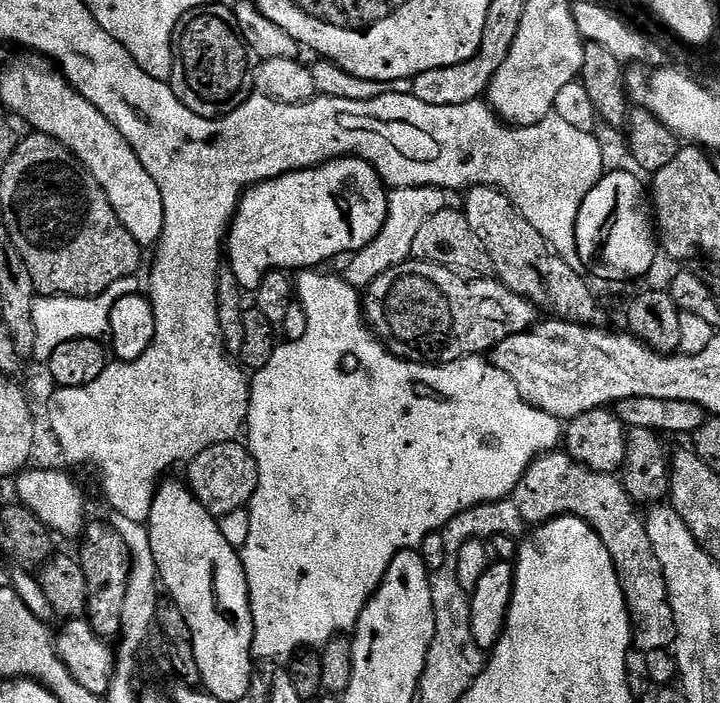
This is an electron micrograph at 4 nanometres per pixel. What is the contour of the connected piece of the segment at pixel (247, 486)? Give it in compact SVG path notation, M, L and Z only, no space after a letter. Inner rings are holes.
M240 442L210 446L192 459L186 471L188 487L202 507L217 518L230 515L232 511L247 509L258 486L258 470L252 453Z

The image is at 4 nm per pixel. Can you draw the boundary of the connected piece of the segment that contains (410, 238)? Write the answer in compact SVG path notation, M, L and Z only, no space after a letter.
M430 187L393 189L388 196L387 217L377 239L347 261L349 264L344 273L347 283L352 288L364 290L382 274L407 263L411 259L414 240L422 226L448 206L446 196L447 193L443 189Z

